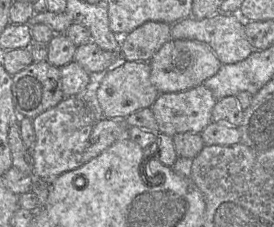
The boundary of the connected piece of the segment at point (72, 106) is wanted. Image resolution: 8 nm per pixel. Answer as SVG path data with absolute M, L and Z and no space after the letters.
M82 96L64 97L56 106L33 118L35 130L35 145L32 150L34 174L51 184L62 173L85 164L84 151L95 122L96 119Z

